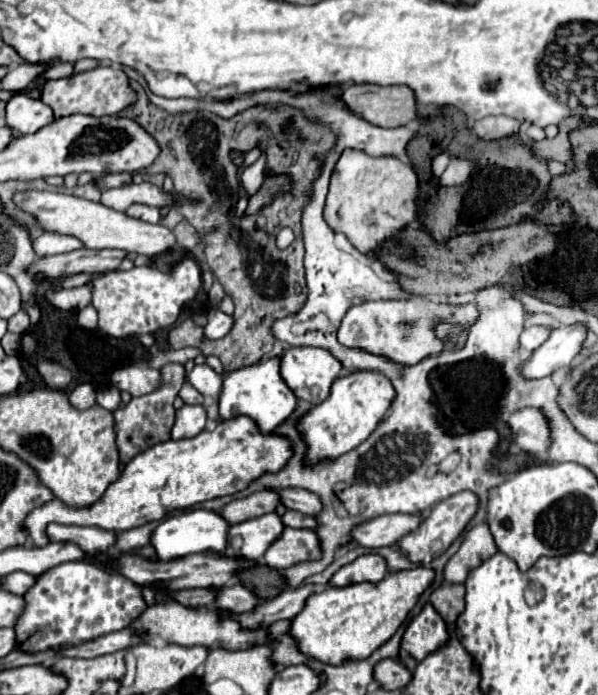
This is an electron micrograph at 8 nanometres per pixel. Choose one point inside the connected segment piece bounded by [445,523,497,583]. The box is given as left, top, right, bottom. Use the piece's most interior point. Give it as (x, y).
(478, 546)

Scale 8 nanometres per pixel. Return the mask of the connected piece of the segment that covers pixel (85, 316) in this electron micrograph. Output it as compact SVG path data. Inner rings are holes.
M85 307L79 311L77 315L77 323L83 327L83 329L95 329L97 327L97 313L93 307Z

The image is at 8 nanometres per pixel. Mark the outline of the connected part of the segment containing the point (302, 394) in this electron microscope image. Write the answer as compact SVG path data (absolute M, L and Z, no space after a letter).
M291 347L281 353L281 375L297 399L319 405L331 393L333 381L341 373L341 361L327 349Z

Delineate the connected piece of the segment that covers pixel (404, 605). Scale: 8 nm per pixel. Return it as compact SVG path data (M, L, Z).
M415 567L387 573L379 583L359 583L349 587L329 585L307 599L303 611L291 623L291 635L305 655L323 663L341 665L347 659L365 659L395 635L419 597L431 587L433 579L435 569Z

